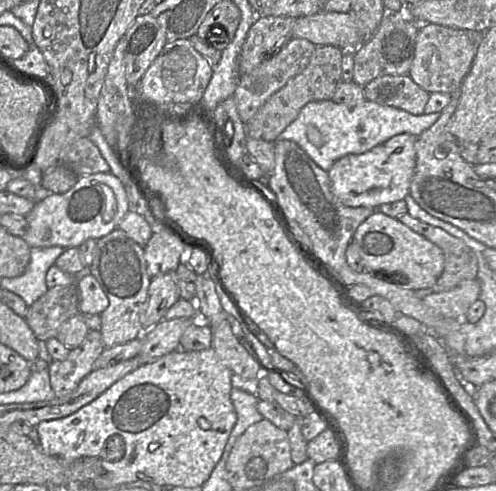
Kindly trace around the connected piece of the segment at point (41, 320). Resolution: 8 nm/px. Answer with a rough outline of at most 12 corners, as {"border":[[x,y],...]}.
{"border":[[75,284],[56,286],[28,307],[37,340],[57,336],[79,313]]}

